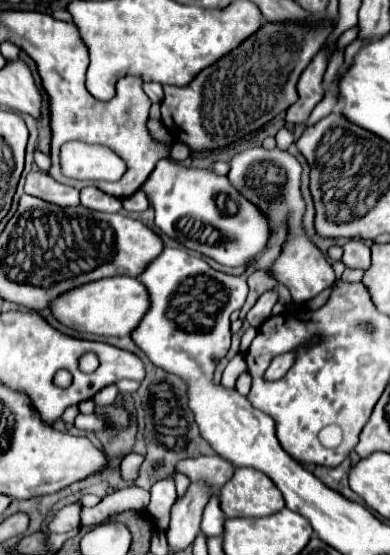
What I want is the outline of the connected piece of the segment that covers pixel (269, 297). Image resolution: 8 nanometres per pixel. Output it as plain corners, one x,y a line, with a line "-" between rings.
265,292
257,302
255,302
255,306
247,312
247,322
249,322
249,326
253,326
253,328
259,328
269,316
271,316
271,308
273,308
273,304
277,302
277,292

